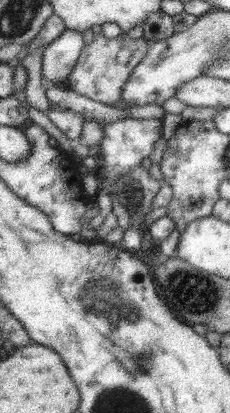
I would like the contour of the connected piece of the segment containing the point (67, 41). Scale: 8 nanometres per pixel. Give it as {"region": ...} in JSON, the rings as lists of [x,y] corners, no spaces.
{"region":[[[65,29],[43,49],[41,76],[45,88],[57,86],[67,77],[83,45],[82,33]]]}

